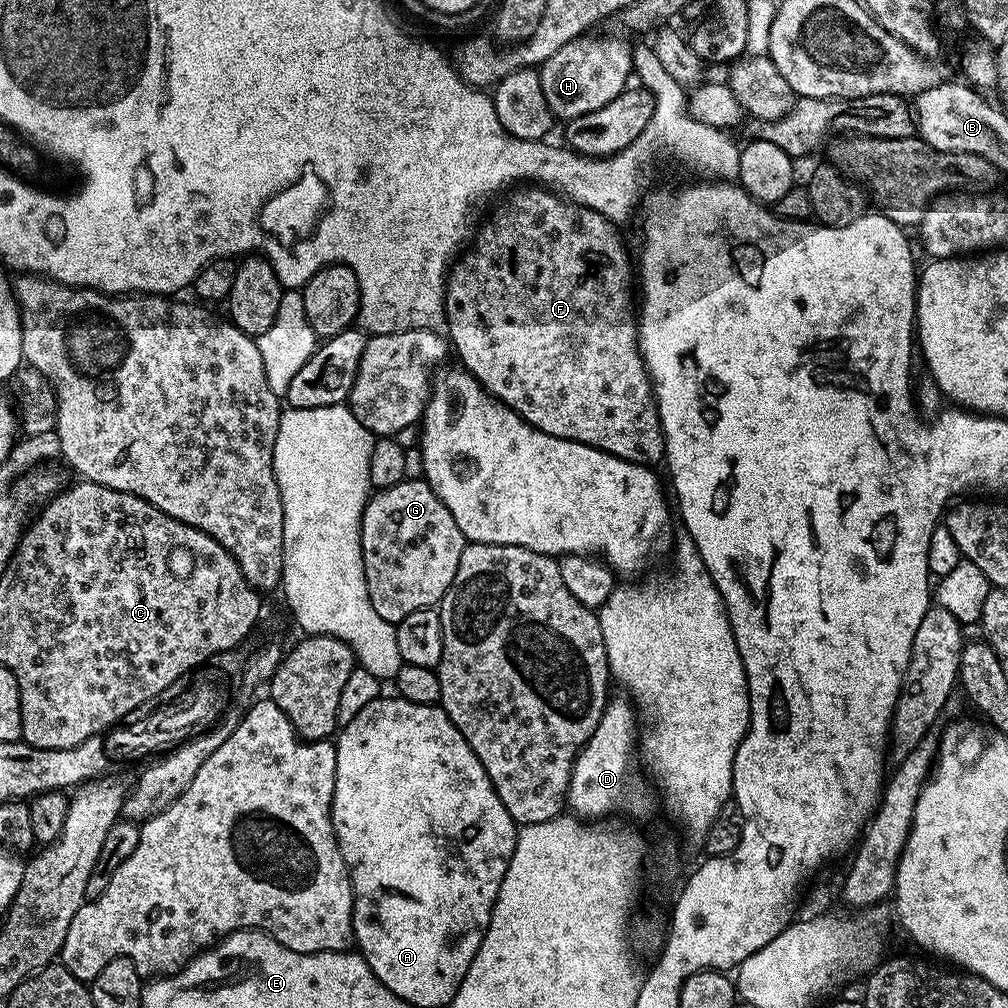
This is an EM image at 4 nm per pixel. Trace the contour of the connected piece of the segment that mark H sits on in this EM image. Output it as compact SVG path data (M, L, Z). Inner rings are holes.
M585 34L566 42L558 54L550 54L550 58L539 65L542 94L557 121L567 122L582 114L590 114L590 110L602 110L606 102L614 102L614 98L629 87L628 75L631 77L634 72L633 45L616 36L592 35Z

